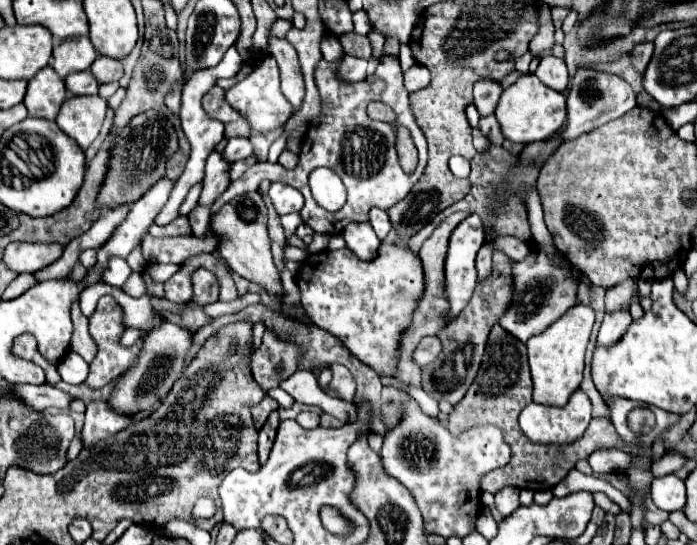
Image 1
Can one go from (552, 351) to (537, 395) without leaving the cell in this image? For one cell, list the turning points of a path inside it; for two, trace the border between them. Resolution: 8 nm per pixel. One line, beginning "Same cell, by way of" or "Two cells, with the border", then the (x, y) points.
Same cell, by way of (552, 387)

